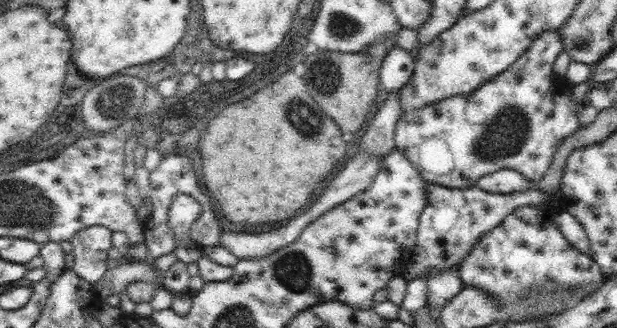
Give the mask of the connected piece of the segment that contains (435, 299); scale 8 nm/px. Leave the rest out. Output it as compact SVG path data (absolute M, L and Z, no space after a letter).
M460 265L445 268L428 277L427 301L438 312L465 286L461 280L459 269Z

